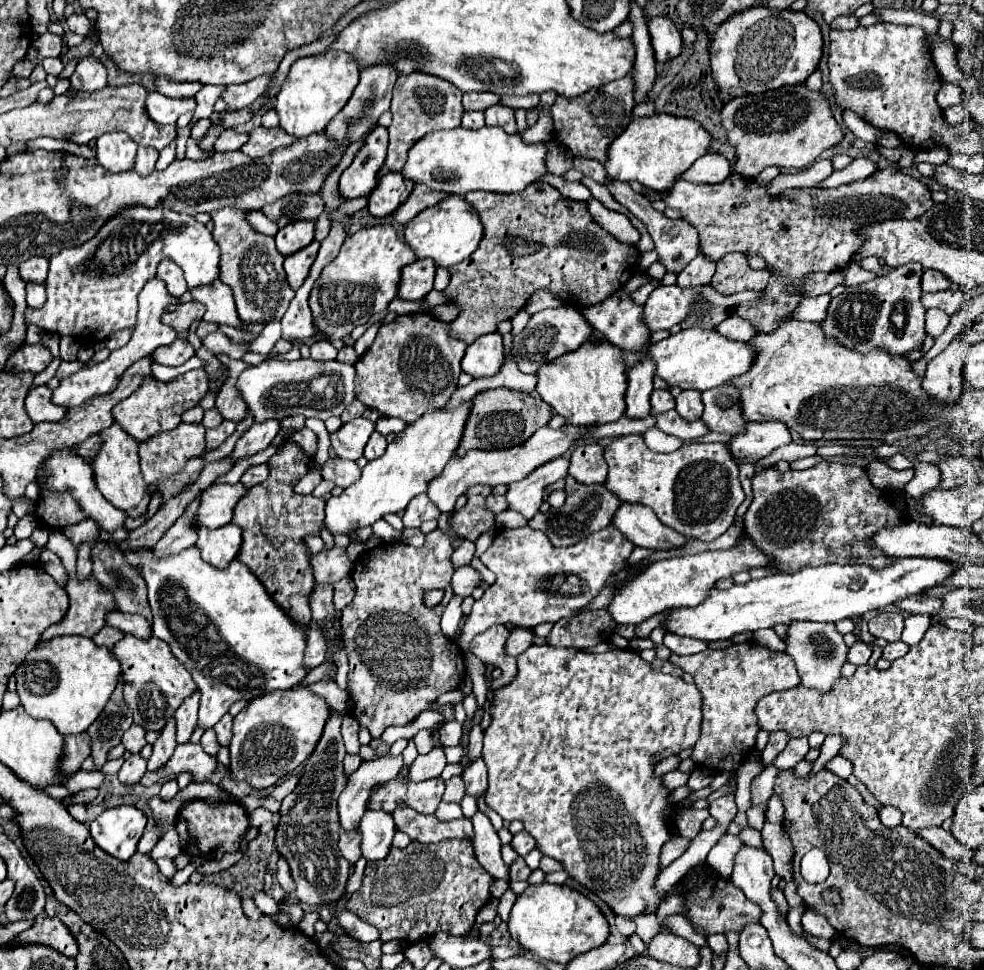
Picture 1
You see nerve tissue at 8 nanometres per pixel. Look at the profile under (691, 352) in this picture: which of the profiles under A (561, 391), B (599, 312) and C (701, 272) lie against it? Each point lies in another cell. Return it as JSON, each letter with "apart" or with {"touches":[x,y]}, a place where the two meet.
{"A":{"touches":[622,360]},"B":{"touches":[636,350]},"C":"apart"}

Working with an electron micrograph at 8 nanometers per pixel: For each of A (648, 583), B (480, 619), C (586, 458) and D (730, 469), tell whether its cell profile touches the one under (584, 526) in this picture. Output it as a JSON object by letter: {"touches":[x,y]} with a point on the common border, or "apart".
{"A":"apart","B":{"touches":[564,546]},"C":{"touches":[582,482]},"D":{"touches":[612,491]}}

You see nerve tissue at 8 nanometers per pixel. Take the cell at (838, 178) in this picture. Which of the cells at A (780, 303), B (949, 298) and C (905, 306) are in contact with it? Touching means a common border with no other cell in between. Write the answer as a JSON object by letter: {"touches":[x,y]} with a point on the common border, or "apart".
{"A":{"touches":[848,183]},"B":"apart","C":"apart"}

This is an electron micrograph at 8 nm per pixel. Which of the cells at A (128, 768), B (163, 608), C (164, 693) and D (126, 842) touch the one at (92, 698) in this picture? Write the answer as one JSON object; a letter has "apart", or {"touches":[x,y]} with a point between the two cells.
{"A":"apart","B":"apart","C":{"touches":[119,662]},"D":"apart"}

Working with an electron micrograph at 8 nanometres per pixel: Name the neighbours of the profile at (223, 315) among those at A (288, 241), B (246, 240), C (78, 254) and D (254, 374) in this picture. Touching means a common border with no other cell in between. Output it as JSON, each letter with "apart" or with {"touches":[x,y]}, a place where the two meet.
{"A":"apart","B":{"touches":[233,300]},"C":{"touches":[203,284]},"D":"apart"}

